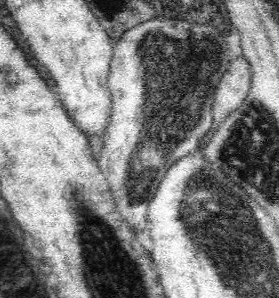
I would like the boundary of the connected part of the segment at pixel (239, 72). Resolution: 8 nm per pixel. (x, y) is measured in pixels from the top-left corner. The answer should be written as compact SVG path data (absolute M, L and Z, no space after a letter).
M242 56L231 62L222 73L215 87L212 113L215 128L219 127L232 112L235 112L247 98L251 84L252 72L249 62Z

